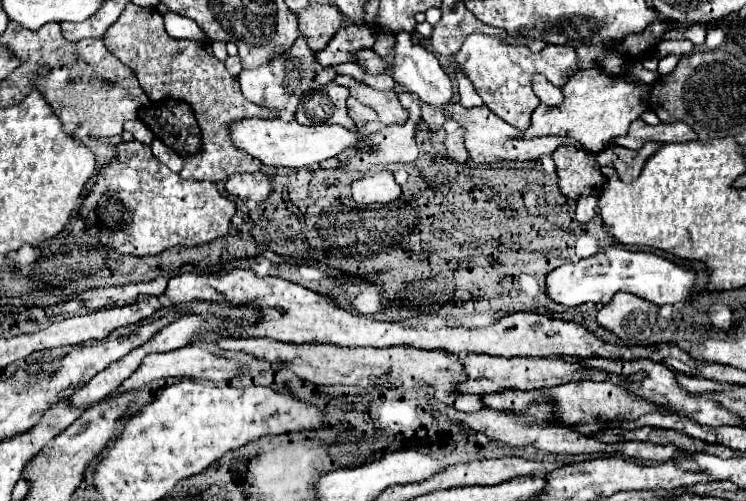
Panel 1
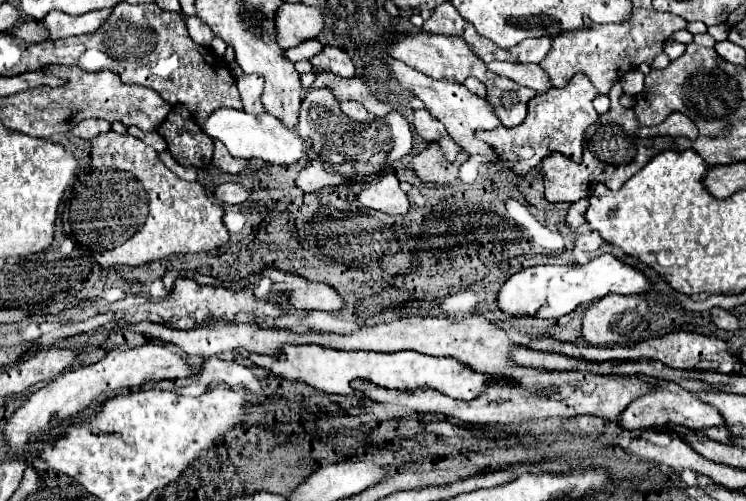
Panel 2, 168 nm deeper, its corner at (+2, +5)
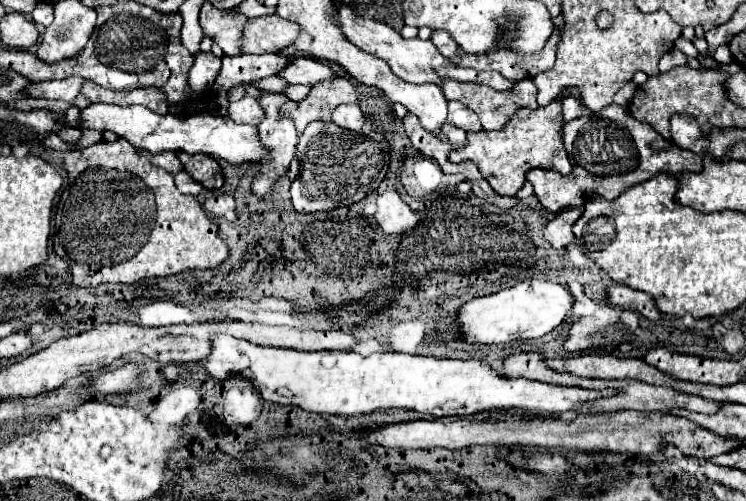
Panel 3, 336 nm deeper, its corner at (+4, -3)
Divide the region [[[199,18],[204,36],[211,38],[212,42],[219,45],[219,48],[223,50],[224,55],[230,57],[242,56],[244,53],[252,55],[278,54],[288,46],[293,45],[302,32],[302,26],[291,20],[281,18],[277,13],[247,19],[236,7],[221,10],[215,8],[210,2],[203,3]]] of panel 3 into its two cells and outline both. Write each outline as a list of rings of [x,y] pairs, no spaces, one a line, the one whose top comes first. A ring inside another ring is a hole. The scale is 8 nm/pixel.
[[[205,2],[200,11],[200,25],[204,36],[211,38],[219,45],[224,55],[242,56],[241,41],[243,30],[248,19],[236,7],[227,10],[215,8],[210,2]]]
[[[277,13],[248,19],[243,30],[241,50],[252,55],[278,54],[293,45],[301,32],[302,26],[281,18]]]

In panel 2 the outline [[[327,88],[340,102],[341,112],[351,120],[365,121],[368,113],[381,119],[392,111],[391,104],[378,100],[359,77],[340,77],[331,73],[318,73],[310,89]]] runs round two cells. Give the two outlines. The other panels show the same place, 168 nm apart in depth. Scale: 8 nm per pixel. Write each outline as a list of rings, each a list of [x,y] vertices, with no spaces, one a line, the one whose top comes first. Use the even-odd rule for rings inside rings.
[[[318,73],[310,89],[327,88],[336,101],[356,101],[363,104],[368,113],[381,119],[392,111],[391,104],[378,100],[374,93],[359,77],[340,77],[331,73]]]
[[[343,101],[340,102],[341,112],[347,115],[351,120],[359,122],[365,121],[368,117],[368,112],[363,104],[356,101]]]

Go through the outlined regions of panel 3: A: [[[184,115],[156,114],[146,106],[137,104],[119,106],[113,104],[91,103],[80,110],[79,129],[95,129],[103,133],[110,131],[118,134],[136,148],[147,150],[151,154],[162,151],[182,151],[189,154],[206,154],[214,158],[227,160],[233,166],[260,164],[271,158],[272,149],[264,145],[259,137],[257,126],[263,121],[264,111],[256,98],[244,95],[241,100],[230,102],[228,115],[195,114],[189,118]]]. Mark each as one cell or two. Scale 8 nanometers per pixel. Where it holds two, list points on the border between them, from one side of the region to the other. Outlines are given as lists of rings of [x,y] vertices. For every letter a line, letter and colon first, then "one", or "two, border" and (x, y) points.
A: two, border (227, 115), (238, 122), (248, 122), (256, 127)

